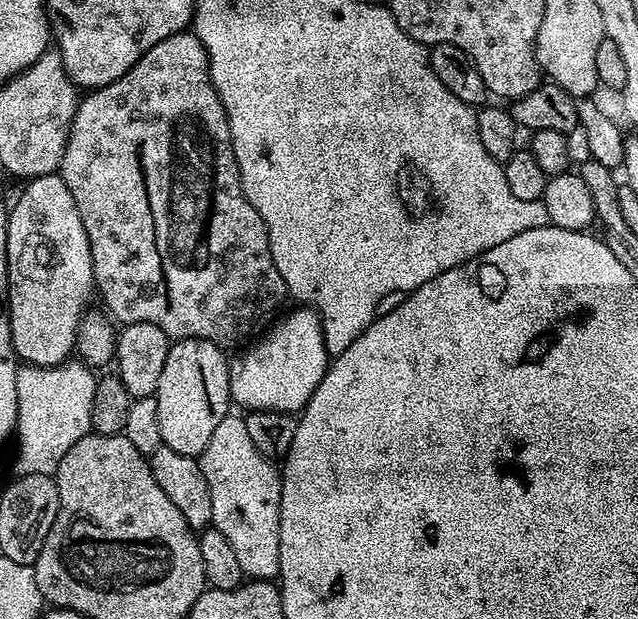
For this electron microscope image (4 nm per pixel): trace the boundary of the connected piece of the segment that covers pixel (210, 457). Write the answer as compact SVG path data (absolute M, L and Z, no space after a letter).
M239 412L227 413L217 424L212 439L198 457L201 472L205 472L205 484L209 484L209 500L213 500L211 526L229 540L229 548L233 548L233 556L237 556L248 579L275 580L281 560L281 474L272 459L257 452L249 437L246 417L235 413Z

